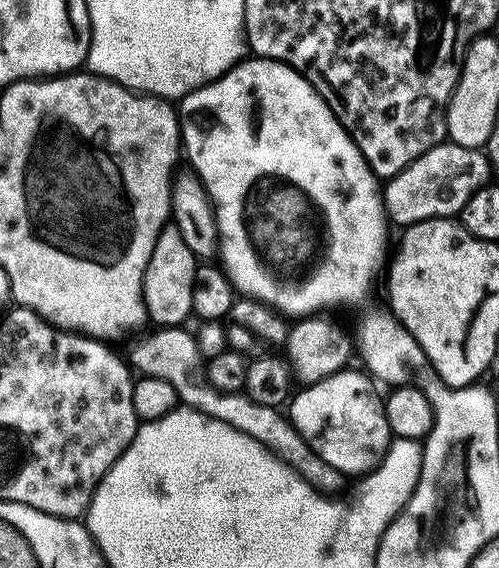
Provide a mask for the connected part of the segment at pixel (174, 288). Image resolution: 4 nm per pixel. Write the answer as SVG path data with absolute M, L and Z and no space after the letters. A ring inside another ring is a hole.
M167 222L160 230L160 234L156 238L156 246L152 246L152 258L148 262L146 267L146 273L144 274L144 282L142 283L142 300L146 303L146 314L151 321L155 320L155 325L158 326L182 326L187 322L186 319L191 319L194 307L192 306L192 290L194 289L194 275L198 269L199 261L192 254L192 250L188 250L188 245L185 244L184 238L180 235L180 230L172 222Z

